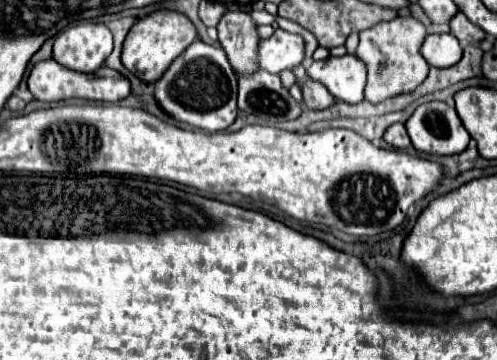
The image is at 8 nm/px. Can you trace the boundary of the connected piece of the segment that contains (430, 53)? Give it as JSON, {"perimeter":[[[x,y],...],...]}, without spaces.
{"perimeter":[[[431,34],[425,38],[421,54],[435,68],[449,68],[461,60],[463,48],[453,34]]]}

